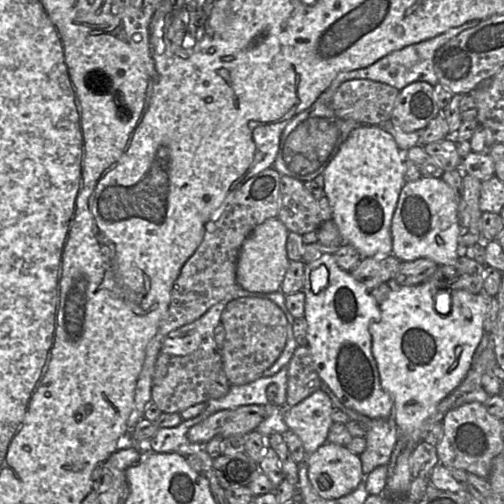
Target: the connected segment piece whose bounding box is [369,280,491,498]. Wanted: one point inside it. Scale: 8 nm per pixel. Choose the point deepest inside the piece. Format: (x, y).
(421, 356)

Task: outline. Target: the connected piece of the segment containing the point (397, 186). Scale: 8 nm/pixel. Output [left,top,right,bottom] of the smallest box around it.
[323,124,406,258]

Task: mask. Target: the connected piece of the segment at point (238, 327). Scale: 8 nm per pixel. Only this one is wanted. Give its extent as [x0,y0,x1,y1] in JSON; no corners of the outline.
[221,297,287,385]

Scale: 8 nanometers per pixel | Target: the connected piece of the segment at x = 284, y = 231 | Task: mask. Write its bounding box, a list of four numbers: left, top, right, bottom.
[236,218,290,293]

